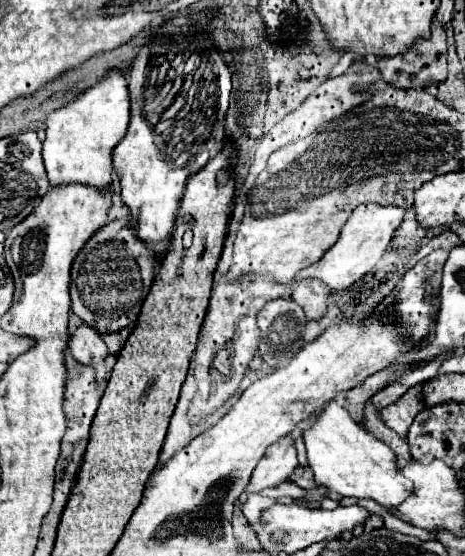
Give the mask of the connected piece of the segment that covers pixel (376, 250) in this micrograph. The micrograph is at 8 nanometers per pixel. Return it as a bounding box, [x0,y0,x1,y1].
[295,203,405,291]

